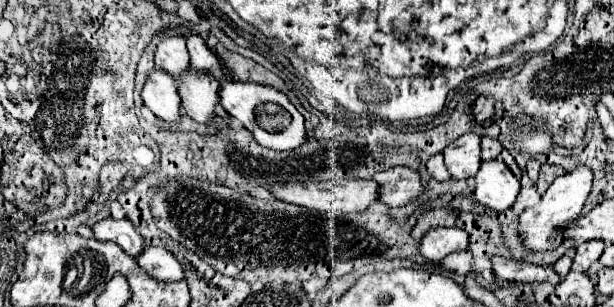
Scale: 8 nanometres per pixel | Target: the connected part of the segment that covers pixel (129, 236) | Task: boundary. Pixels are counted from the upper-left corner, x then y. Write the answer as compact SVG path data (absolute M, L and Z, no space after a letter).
M112 216L96 222L92 226L92 232L94 232L94 238L96 240L102 240L102 242L116 242L118 246L124 248L126 254L130 256L138 256L138 252L142 252L142 246L144 246L144 240L142 236L134 230L132 222L128 218L122 218L122 220L116 220Z

